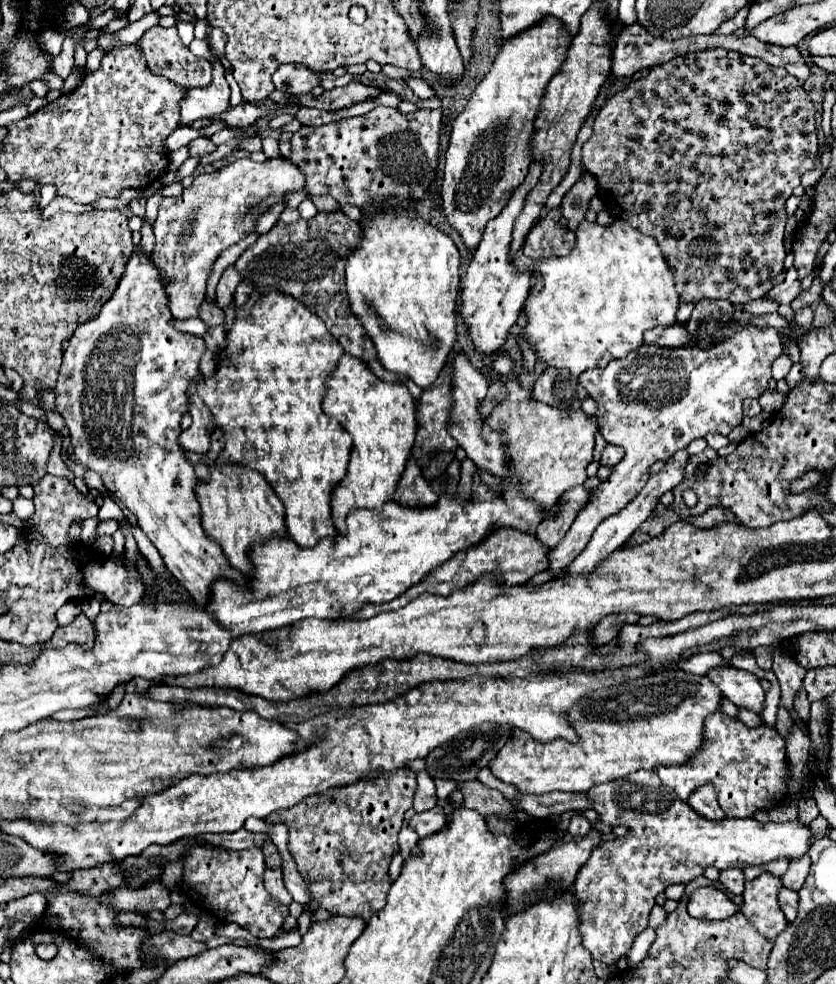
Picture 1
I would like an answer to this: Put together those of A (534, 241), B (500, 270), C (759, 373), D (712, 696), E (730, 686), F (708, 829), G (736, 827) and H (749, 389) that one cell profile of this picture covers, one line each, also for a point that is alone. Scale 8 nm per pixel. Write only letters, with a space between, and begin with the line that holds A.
A
B
C H
D
E
F G

